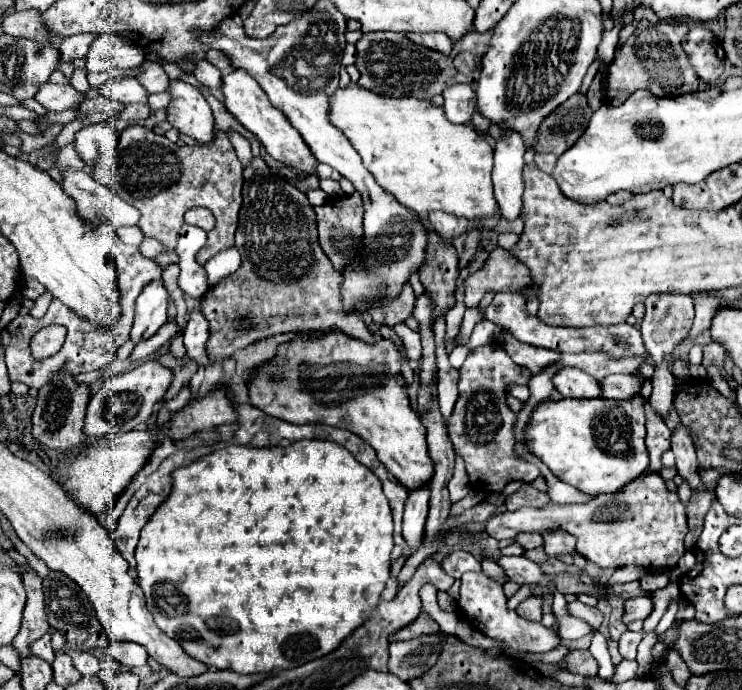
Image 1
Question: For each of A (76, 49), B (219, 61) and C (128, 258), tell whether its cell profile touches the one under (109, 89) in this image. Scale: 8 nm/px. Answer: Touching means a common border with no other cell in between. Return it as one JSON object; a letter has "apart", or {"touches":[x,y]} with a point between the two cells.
{"A":"apart","B":"apart","C":"apart"}

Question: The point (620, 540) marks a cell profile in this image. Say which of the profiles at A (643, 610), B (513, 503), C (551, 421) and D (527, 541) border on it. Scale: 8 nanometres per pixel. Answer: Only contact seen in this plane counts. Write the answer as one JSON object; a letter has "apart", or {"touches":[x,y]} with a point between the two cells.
{"A":"apart","B":{"touches":[528,506]},"C":{"touches":[623,488]},"D":{"touches":[528,532]}}

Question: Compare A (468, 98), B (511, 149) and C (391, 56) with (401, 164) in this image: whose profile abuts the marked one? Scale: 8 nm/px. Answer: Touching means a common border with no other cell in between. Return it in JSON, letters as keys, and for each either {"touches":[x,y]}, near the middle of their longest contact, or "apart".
{"A":{"touches":[450,119]},"B":{"touches":[492,183]},"C":{"touches":[390,96]}}

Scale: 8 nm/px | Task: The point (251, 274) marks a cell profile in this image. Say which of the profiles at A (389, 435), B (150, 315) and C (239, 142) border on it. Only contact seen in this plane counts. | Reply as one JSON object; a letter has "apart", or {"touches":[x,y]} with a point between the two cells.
{"A":{"touches":[348,335]},"B":"apart","C":{"touches":[248,162]}}

